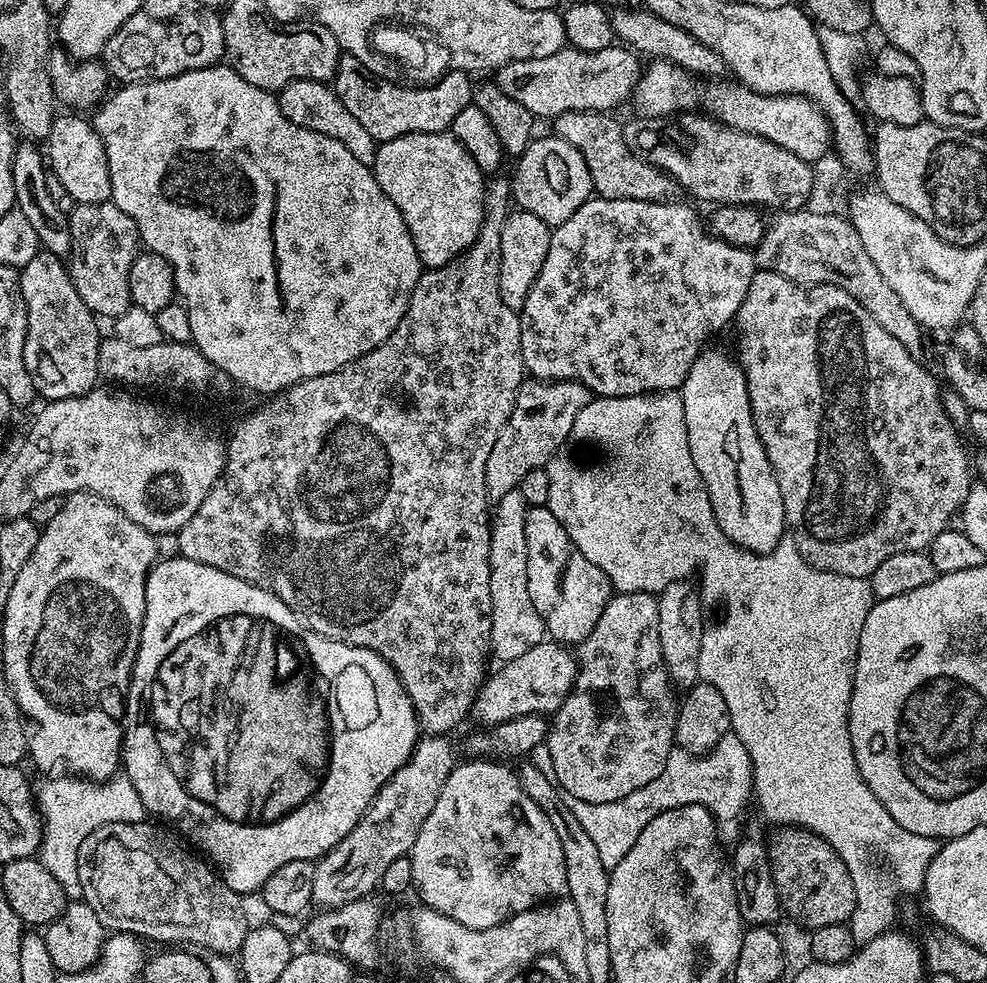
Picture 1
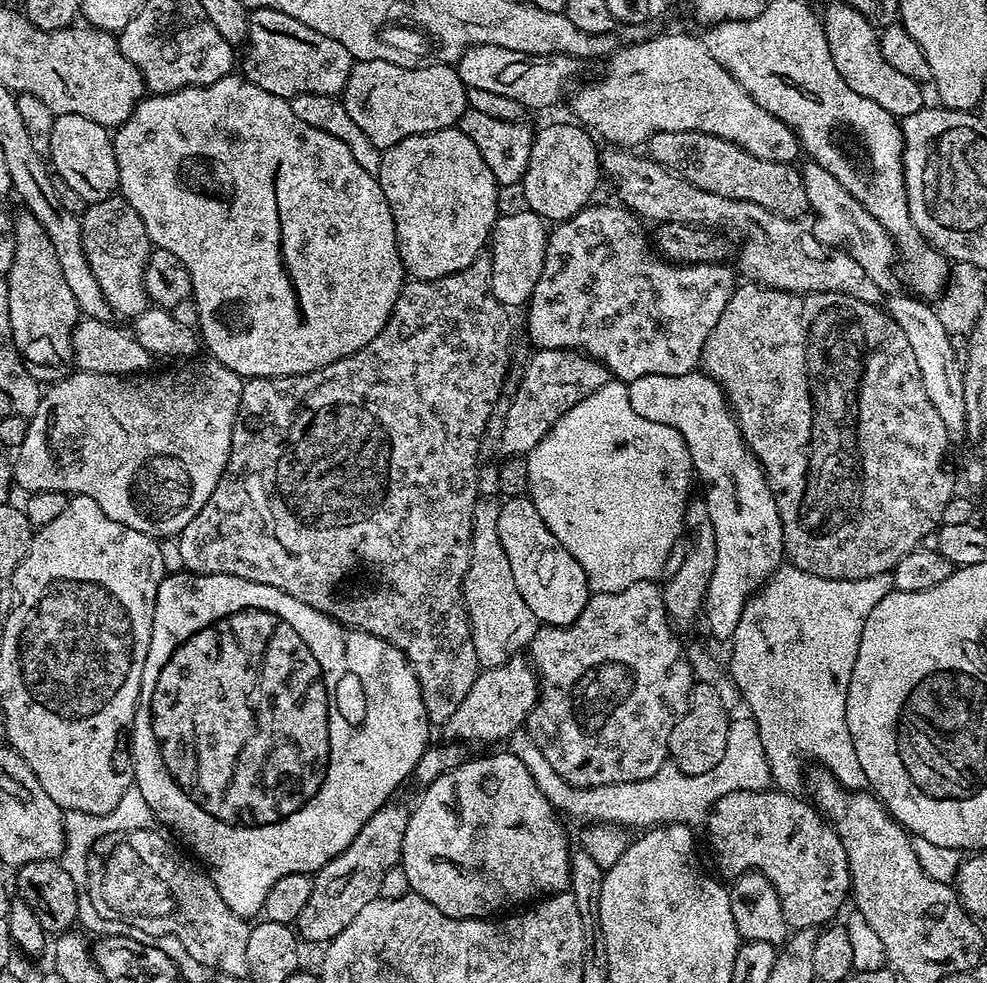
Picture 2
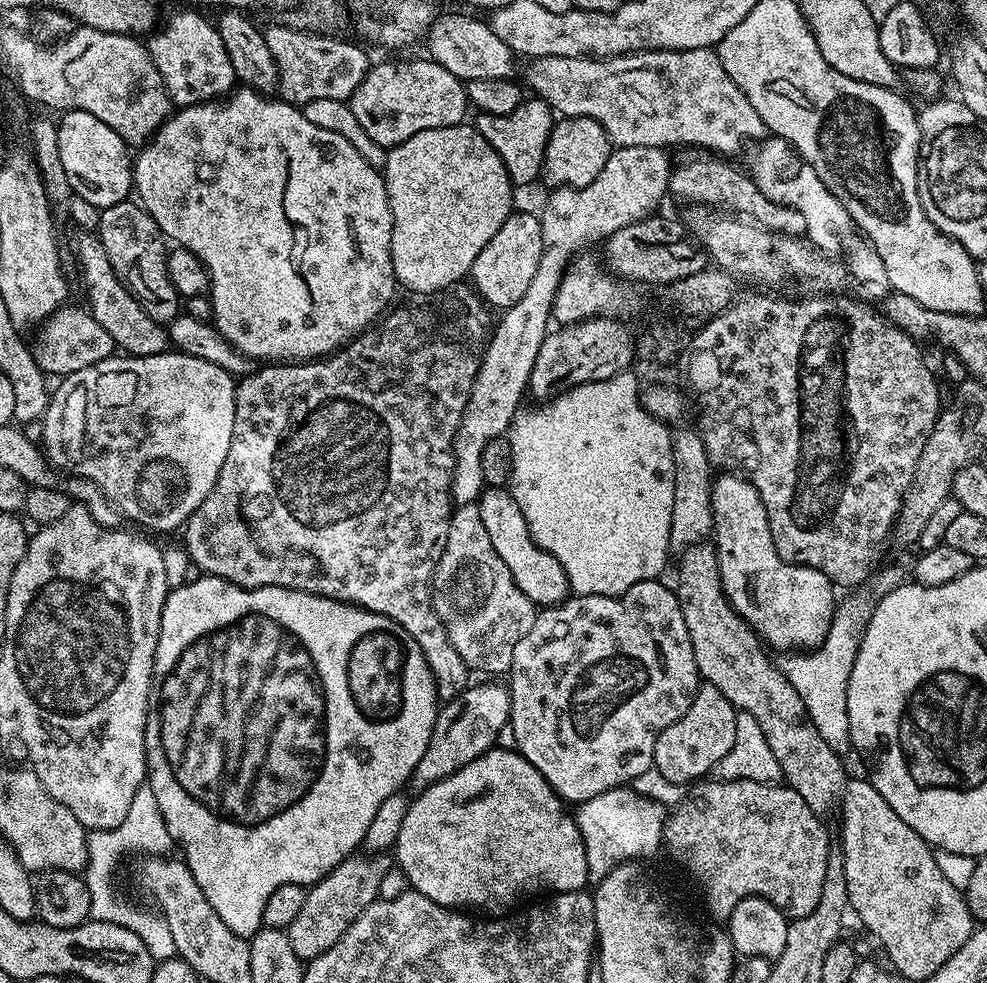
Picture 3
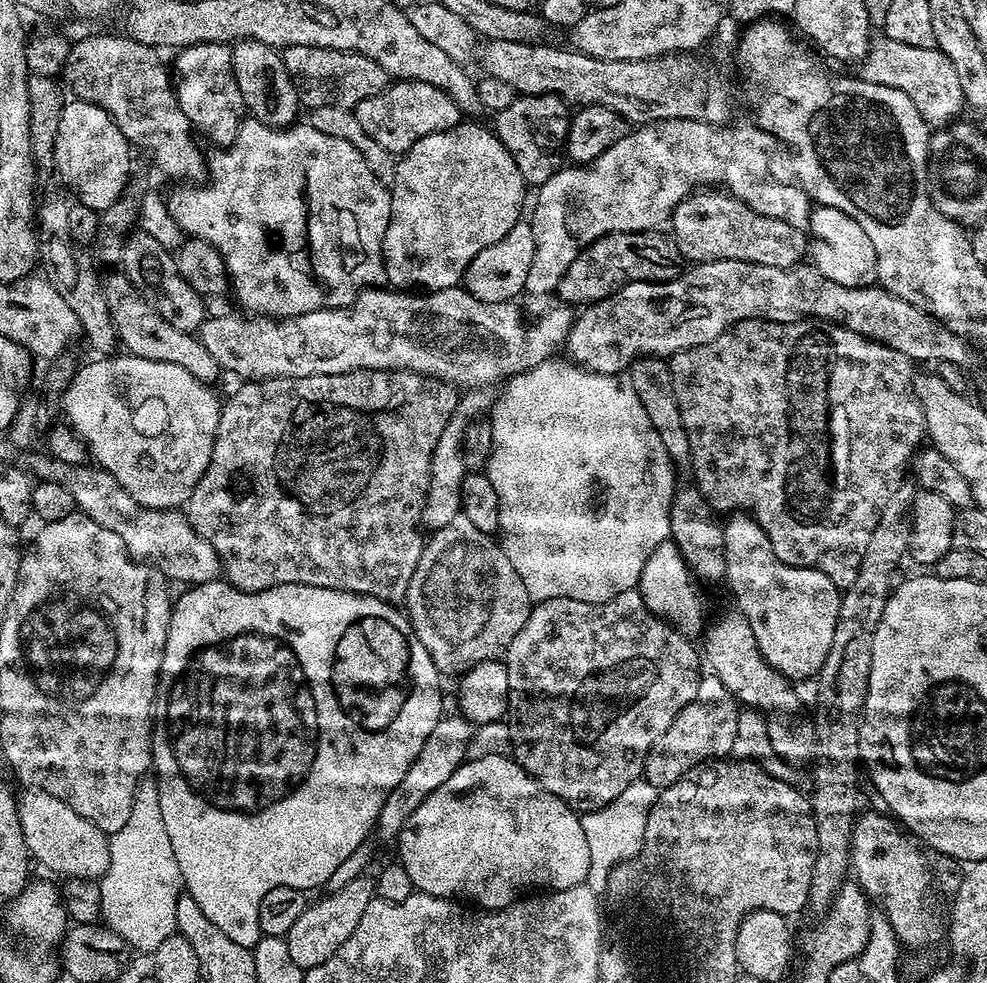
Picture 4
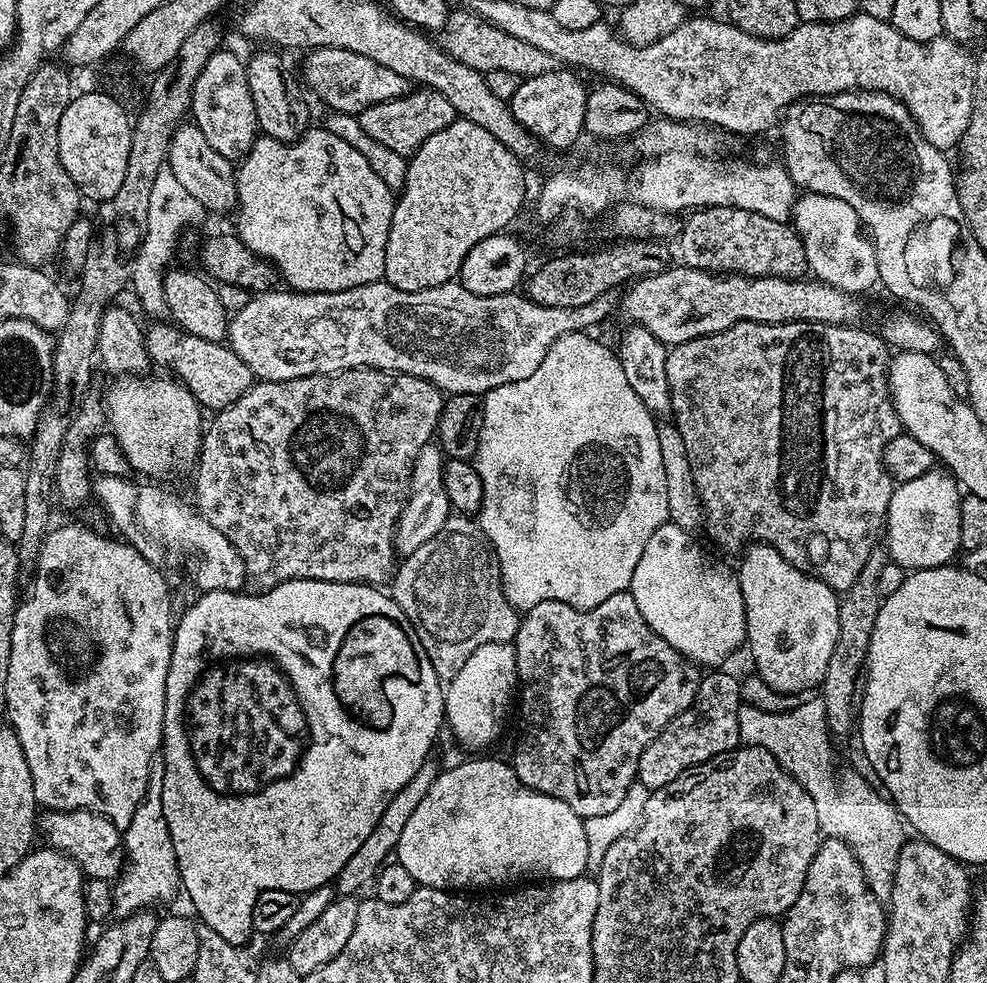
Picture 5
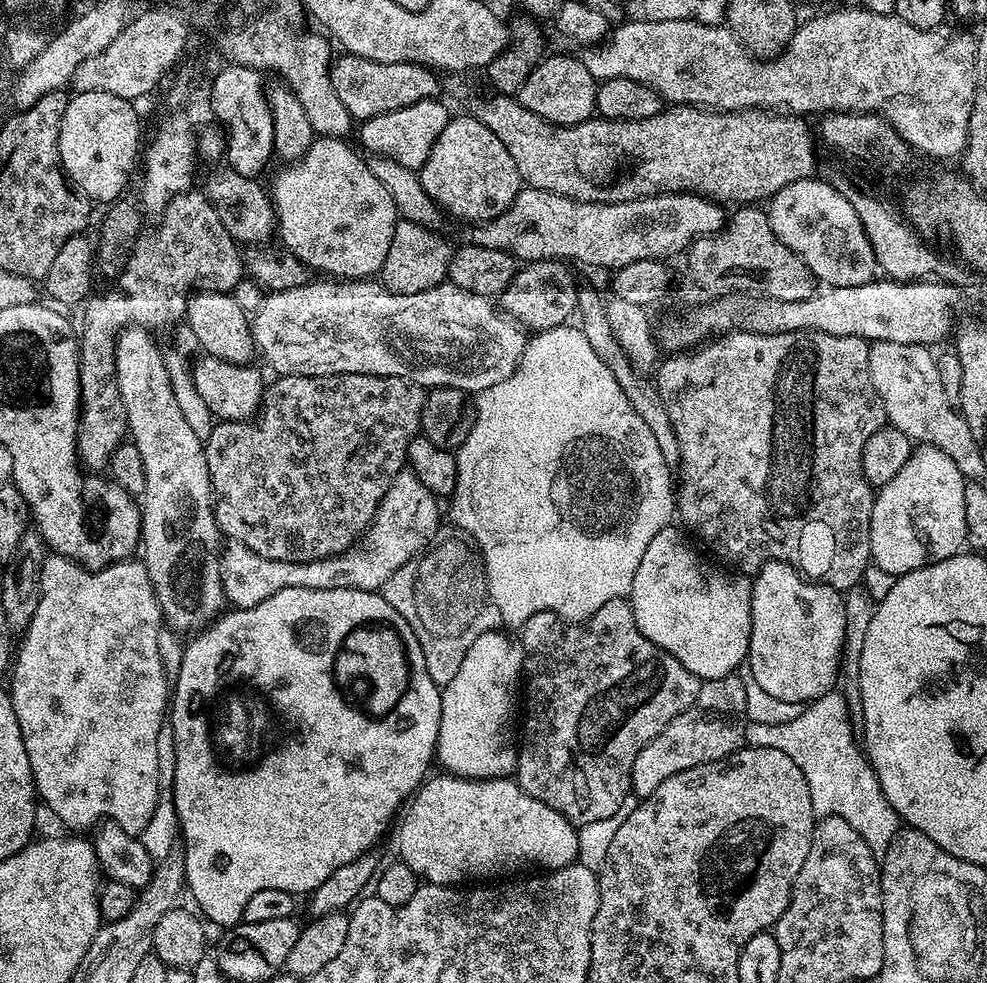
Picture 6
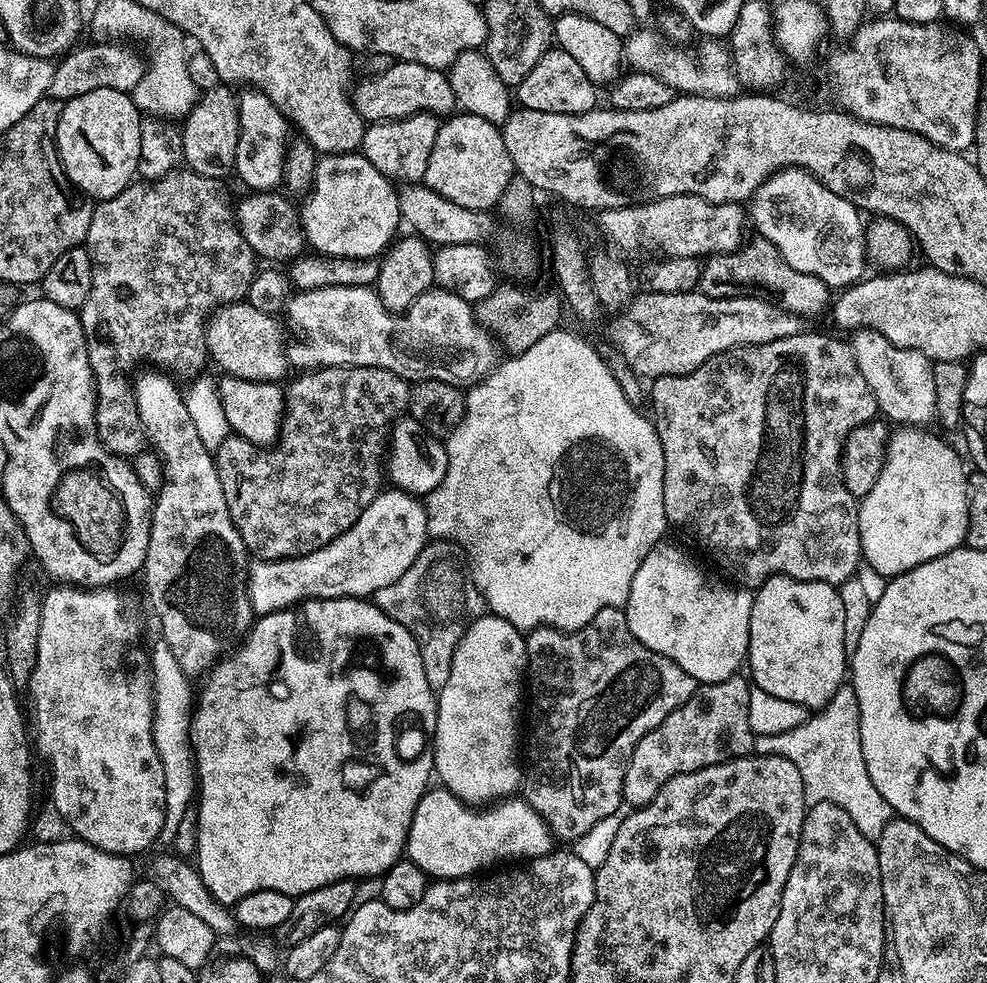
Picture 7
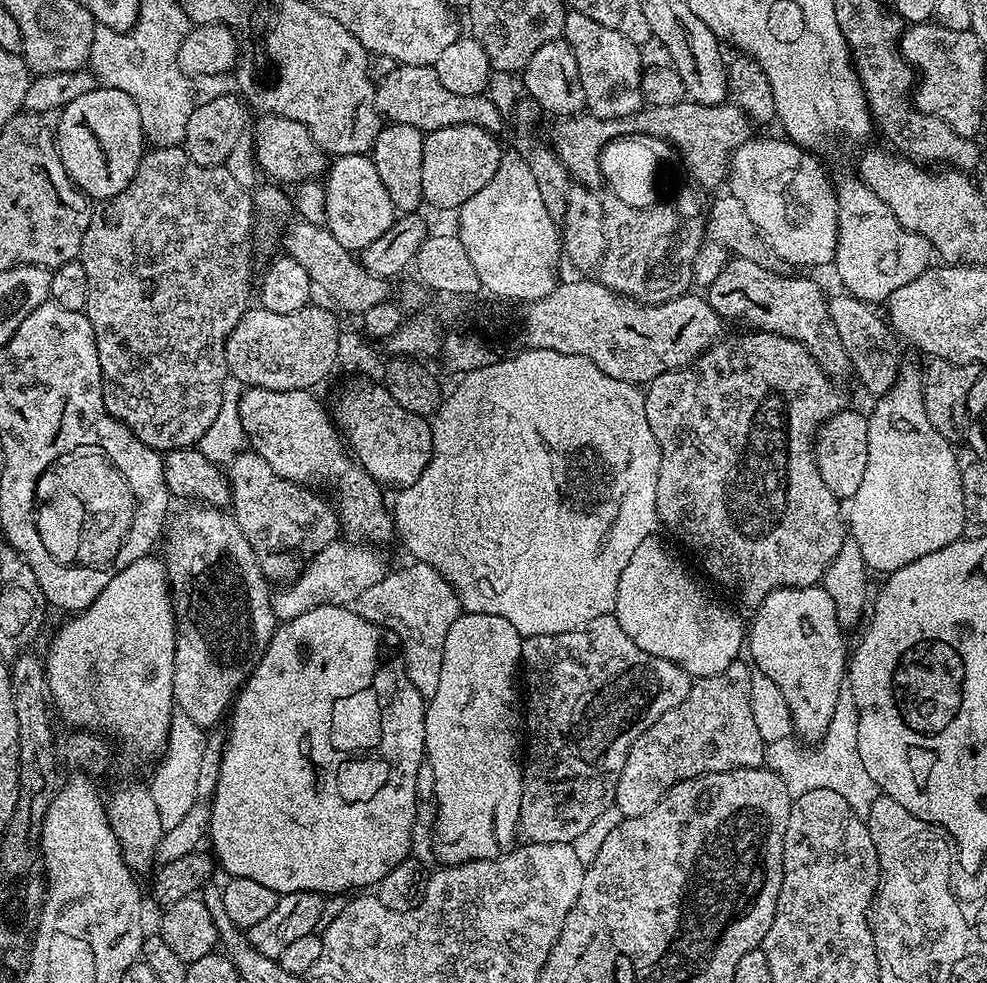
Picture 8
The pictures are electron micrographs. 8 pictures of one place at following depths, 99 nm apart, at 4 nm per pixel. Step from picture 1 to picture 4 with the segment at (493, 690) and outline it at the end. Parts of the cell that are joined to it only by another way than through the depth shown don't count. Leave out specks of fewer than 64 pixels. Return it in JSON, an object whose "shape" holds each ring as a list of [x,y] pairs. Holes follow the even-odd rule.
{"shape":[[[441,715],[434,730],[430,730],[430,738],[426,738],[422,750],[418,750],[418,758],[414,758],[410,770],[406,770],[406,778],[402,778],[402,782],[390,790],[376,819],[375,839],[399,841],[401,830],[406,822],[410,822],[410,814],[414,814],[414,810],[418,810],[418,806],[422,806],[422,802],[426,802],[426,798],[430,798],[430,794],[434,794],[434,790],[438,790],[438,786],[442,786],[442,782],[446,782],[446,778],[450,778],[450,774],[454,774],[454,770],[464,763],[474,725],[464,715],[455,715]]]}

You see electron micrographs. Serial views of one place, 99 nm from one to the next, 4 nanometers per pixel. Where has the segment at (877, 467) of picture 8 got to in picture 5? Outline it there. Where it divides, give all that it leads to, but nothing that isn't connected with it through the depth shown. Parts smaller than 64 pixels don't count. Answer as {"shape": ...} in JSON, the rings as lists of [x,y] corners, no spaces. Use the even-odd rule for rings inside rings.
{"shape":[[[933,470],[922,474],[918,478],[913,480],[906,480],[900,483],[897,483],[892,490],[892,497],[888,503],[888,514],[884,517],[884,527],[882,529],[882,540],[886,545],[886,556],[889,561],[892,560],[896,564],[901,564],[902,567],[908,568],[904,570],[919,570],[921,568],[943,568],[945,566],[951,565],[952,560],[958,553],[961,551],[960,546],[960,501],[962,499],[962,489],[955,479],[947,471],[944,470]]]}

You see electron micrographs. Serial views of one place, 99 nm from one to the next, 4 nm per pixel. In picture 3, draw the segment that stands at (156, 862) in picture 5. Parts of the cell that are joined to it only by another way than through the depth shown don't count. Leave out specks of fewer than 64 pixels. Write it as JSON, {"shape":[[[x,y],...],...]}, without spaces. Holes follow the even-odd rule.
{"shape":[[[147,782],[138,786],[138,794],[134,794],[134,802],[130,802],[130,810],[118,826],[105,832],[95,830],[88,832],[88,867],[82,873],[82,879],[90,890],[91,919],[102,922],[117,923],[133,931],[146,944],[156,962],[168,960],[177,955],[174,946],[174,934],[170,934],[170,926],[160,915],[159,911],[143,912],[132,904],[119,904],[116,901],[116,888],[112,885],[112,875],[120,864],[120,859],[127,852],[144,852],[145,857],[164,856],[174,848],[174,841],[170,830],[166,830],[166,822],[162,818],[162,810],[158,810],[158,802],[154,799],[154,790],[150,790]]]}

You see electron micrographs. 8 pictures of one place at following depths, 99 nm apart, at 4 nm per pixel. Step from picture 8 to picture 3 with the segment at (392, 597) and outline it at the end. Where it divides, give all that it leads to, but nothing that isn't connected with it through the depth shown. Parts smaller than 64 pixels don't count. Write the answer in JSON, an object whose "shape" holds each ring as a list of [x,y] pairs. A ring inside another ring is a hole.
{"shape":[[[479,503],[461,504],[453,511],[450,534],[446,536],[446,546],[442,550],[442,558],[438,562],[436,573],[432,576],[432,609],[438,614],[454,650],[458,650],[458,654],[462,654],[462,658],[468,663],[469,669],[476,671],[477,668],[480,672],[507,673],[514,662],[514,646],[518,646],[519,640],[526,635],[526,630],[530,630],[530,626],[534,626],[534,618],[538,611],[537,605],[532,604],[530,598],[526,598],[526,594],[522,594],[522,590],[518,590],[514,578],[510,578],[510,570],[506,570],[506,562],[502,562],[502,558],[498,558],[493,544],[490,542],[490,537],[486,534],[486,525],[482,522]]]}

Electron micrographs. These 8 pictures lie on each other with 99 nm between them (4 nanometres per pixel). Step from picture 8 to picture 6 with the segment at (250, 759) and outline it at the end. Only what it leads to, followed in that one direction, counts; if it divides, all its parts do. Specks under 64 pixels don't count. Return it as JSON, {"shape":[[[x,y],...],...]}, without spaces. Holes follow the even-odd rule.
{"shape":[[[303,586],[280,588],[253,608],[225,611],[206,630],[197,631],[187,641],[183,665],[174,674],[174,691],[170,696],[170,731],[174,738],[176,759],[172,775],[172,801],[180,819],[182,848],[184,844],[182,876],[187,891],[189,888],[196,899],[195,907],[202,913],[203,919],[209,925],[221,924],[224,930],[231,929],[243,921],[246,902],[250,902],[250,897],[258,894],[258,890],[310,894],[322,886],[322,882],[326,882],[338,866],[346,866],[360,856],[371,853],[372,847],[391,826],[392,819],[394,824],[406,801],[429,775],[428,763],[436,756],[440,729],[441,691],[426,671],[426,658],[414,630],[410,630],[406,618],[402,618],[402,614],[398,614],[398,610],[394,610],[394,606],[390,606],[379,591],[363,592],[357,588],[318,590]]]}

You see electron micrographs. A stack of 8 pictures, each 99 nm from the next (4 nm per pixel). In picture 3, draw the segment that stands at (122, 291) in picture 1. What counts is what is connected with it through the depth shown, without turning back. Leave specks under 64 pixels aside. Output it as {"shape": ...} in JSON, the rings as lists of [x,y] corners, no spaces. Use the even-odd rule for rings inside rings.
{"shape":[[[126,199],[103,209],[98,235],[106,250],[106,258],[110,258],[110,266],[114,266],[114,274],[144,307],[147,316],[154,318],[156,324],[166,326],[175,316],[181,315],[182,297],[174,282],[170,282],[165,237],[160,235],[158,222],[150,218],[143,206]]]}

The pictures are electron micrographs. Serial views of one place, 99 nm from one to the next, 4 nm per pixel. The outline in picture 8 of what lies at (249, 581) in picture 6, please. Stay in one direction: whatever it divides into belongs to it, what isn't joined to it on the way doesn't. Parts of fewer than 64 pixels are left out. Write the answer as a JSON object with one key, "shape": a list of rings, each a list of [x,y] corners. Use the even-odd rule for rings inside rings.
{"shape":[[[333,542],[319,552],[310,561],[303,572],[287,585],[285,592],[271,593],[272,613],[277,621],[293,620],[298,614],[306,614],[306,610],[314,610],[318,606],[349,607],[358,594],[362,594],[374,582],[382,582],[386,565],[375,552],[375,547],[365,546],[360,542]]]}

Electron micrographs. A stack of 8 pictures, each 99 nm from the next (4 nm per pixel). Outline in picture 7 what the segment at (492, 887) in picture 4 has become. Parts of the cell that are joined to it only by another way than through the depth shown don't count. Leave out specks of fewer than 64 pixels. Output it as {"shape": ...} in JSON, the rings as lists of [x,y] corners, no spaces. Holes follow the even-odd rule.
{"shape":[[[432,786],[414,810],[406,856],[430,878],[461,880],[463,876],[475,876],[493,866],[503,865],[500,864],[503,860],[520,862],[523,856],[546,856],[553,848],[552,832],[527,800],[508,798],[485,810],[475,810],[447,788]]]}

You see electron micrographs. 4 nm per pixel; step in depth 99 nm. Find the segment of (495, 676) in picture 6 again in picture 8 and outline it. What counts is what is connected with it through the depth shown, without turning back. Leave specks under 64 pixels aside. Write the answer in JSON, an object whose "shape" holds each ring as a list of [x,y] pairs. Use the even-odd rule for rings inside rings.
{"shape":[[[473,612],[461,614],[454,626],[450,626],[450,634],[446,634],[438,690],[434,690],[424,709],[424,750],[426,762],[434,770],[434,800],[437,803],[436,837],[432,840],[432,848],[441,865],[495,860],[517,843],[524,781],[521,761],[516,761],[516,755],[522,752],[522,696],[516,693],[518,669],[522,664],[521,639],[520,632],[514,630],[506,618]]]}

